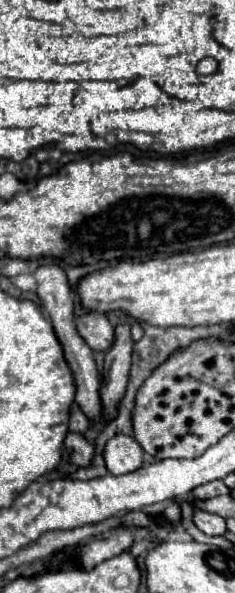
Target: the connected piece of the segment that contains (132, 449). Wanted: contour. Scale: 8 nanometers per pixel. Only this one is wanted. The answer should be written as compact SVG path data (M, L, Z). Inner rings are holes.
M115 435L109 439L103 457L111 475L131 473L143 465L143 449L129 435Z

